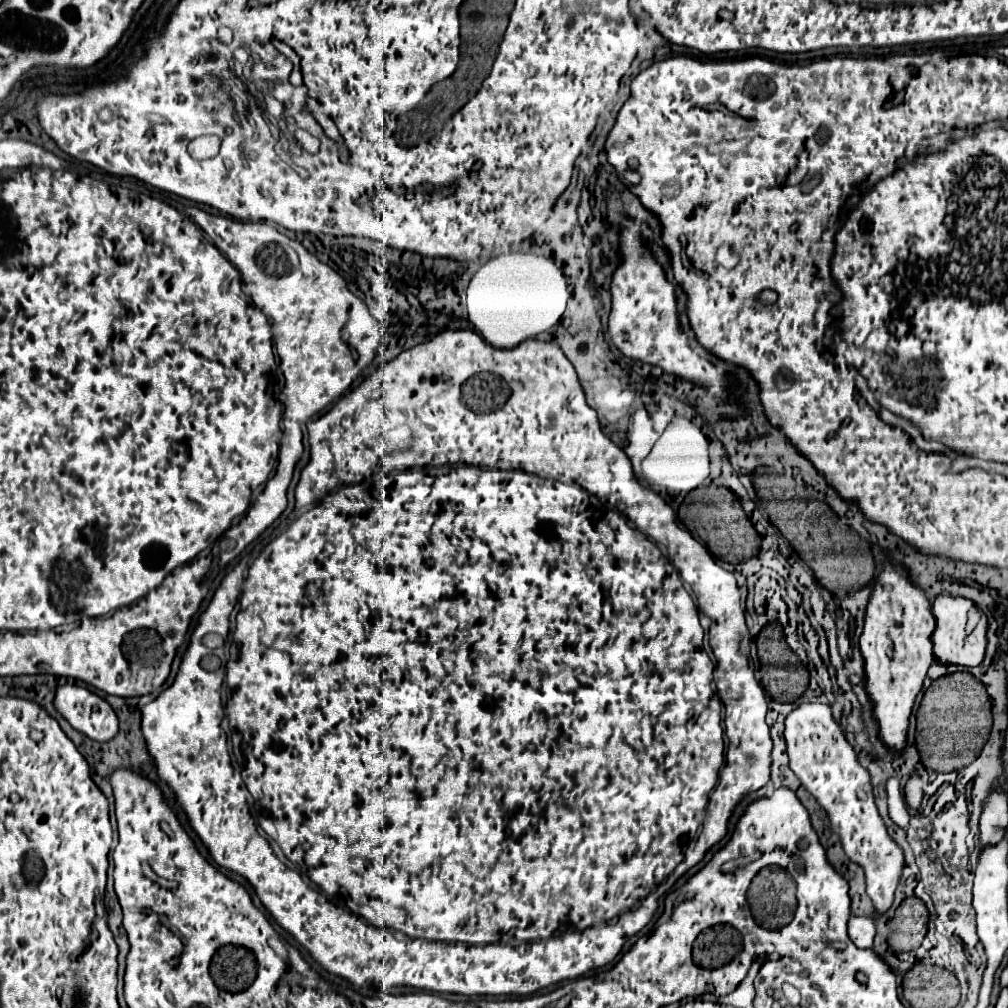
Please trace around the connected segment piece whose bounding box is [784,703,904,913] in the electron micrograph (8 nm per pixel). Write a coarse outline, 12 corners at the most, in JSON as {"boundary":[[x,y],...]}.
{"boundary":[[830,705],[786,717],[790,769],[884,913],[904,871]]}

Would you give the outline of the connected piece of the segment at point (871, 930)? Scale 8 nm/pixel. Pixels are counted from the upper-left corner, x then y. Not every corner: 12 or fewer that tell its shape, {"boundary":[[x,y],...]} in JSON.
{"boundary":[[872,917],[848,921],[848,935],[860,949],[872,947]]}

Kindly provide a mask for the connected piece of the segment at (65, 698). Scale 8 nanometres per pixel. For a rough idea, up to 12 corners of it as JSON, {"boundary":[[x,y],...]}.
{"boundary":[[80,685],[58,687],[56,709],[86,737],[118,735],[114,709]]}

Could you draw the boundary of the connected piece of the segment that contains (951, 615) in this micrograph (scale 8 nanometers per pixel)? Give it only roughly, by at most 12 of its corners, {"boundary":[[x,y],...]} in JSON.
{"boundary":[[960,595],[932,609],[936,659],[968,667],[988,645],[986,613]]}

